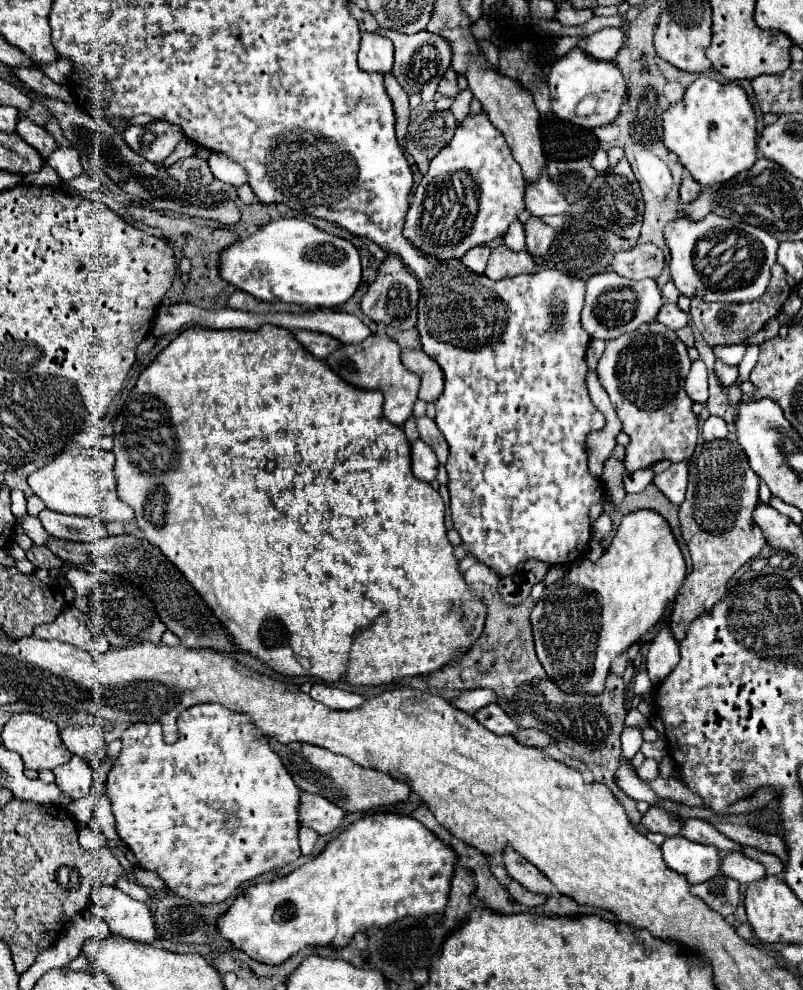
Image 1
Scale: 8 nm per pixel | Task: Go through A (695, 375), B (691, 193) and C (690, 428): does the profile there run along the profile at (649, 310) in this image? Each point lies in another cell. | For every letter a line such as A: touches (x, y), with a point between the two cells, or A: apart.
A: apart
B: apart
C: touches (631, 331)

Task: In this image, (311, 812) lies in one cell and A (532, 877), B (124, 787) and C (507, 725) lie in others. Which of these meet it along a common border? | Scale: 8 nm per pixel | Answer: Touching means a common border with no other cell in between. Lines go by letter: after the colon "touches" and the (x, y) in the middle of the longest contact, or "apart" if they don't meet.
A: apart
B: touches (298, 808)
C: apart

